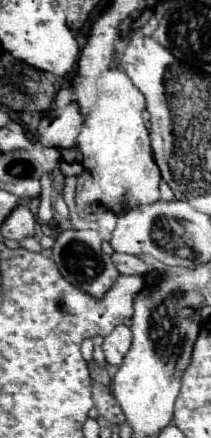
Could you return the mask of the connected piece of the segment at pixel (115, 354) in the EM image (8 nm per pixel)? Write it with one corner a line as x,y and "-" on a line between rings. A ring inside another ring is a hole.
120,324
116,326
108,336
104,336
104,356
106,356
106,364
120,364
128,352
132,344
132,332
128,326

